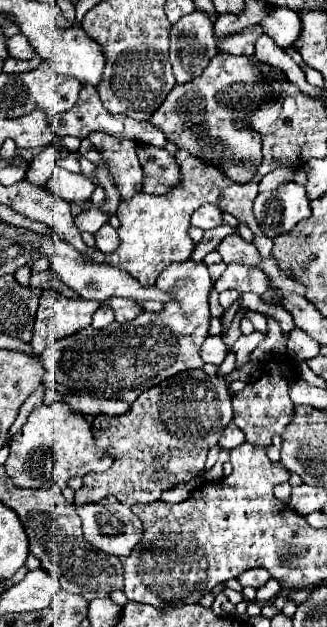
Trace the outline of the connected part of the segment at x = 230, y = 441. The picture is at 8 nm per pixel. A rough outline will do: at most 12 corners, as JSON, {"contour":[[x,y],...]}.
{"contour":[[227,424],[219,438],[225,450],[237,448],[245,440],[235,424]]}

